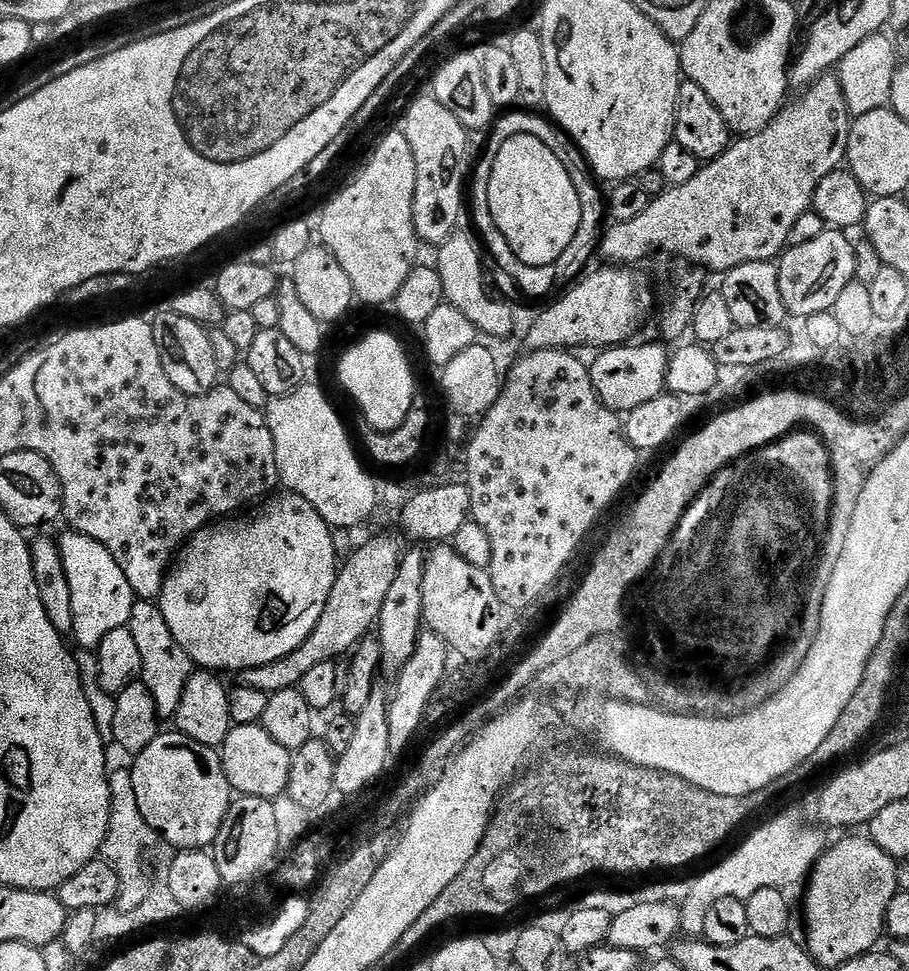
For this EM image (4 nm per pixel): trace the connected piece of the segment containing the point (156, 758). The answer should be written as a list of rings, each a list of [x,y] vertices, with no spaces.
[[[161,732],[133,760],[130,771],[135,798],[151,828],[177,851],[209,849],[234,798],[221,753],[180,733]]]

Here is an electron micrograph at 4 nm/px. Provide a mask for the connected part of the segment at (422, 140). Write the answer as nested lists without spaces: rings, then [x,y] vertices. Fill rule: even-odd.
[[[425,94],[420,96],[408,109],[404,112],[404,125],[402,125],[402,131],[406,142],[410,142],[410,151],[414,153],[414,170],[416,171],[416,181],[414,182],[414,206],[412,207],[412,213],[414,214],[414,226],[416,227],[416,235],[421,241],[424,240],[428,244],[433,246],[439,246],[447,242],[452,237],[453,232],[457,231],[458,225],[456,224],[460,220],[460,207],[465,207],[466,204],[466,181],[470,176],[470,160],[468,164],[468,136],[470,136],[469,129],[462,126],[462,122],[458,122],[458,118],[454,118],[454,114],[450,114],[450,110],[446,110],[446,106],[442,106],[442,102],[438,102],[438,98],[431,94]]]

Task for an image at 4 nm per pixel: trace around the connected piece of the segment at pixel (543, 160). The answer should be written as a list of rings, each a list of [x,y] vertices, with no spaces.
[[[530,134],[502,142],[502,150],[494,158],[488,197],[494,224],[522,262],[550,268],[563,252],[569,251],[582,221],[582,208],[570,174],[566,174],[566,167],[558,162],[558,154],[546,143]]]

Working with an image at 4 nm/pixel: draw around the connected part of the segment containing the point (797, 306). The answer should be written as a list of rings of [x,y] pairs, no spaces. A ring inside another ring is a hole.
[[[826,230],[811,242],[789,247],[779,257],[778,286],[789,317],[807,318],[831,312],[838,294],[842,294],[842,289],[856,279],[856,245],[844,236],[847,235],[843,231]]]

